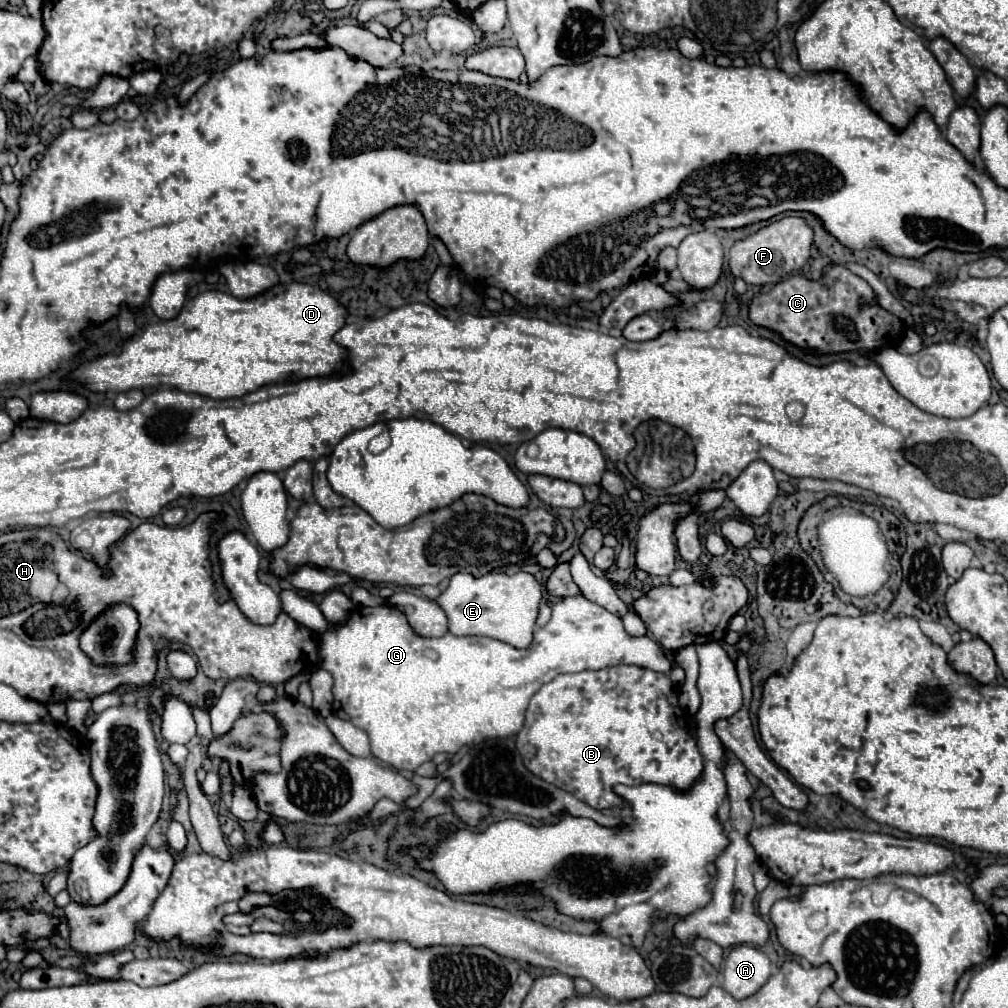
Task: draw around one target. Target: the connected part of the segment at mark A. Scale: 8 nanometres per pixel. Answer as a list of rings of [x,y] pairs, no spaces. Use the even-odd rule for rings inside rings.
[[[737,945],[737,949],[731,949],[725,957],[723,989],[735,999],[747,999],[757,993],[769,975],[771,961],[763,951],[751,945]]]

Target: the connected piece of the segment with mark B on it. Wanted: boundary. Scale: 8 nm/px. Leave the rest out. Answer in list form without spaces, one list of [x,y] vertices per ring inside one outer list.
[[[615,665],[599,671],[557,675],[553,681],[545,683],[531,697],[525,725],[517,735],[517,749],[531,773],[581,797],[581,801],[595,809],[621,805],[621,801],[613,797],[615,783],[661,783],[673,789],[687,789],[703,769],[701,753],[687,729],[687,715],[677,703],[677,691],[671,679],[665,673],[637,665]]]

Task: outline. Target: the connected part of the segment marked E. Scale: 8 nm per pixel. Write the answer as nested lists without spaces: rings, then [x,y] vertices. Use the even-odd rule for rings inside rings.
[[[525,571],[515,575],[487,573],[473,577],[471,573],[455,573],[449,577],[447,589],[435,599],[449,619],[449,631],[453,635],[485,635],[505,641],[517,649],[525,649],[533,639],[533,627],[541,603],[541,583]]]

